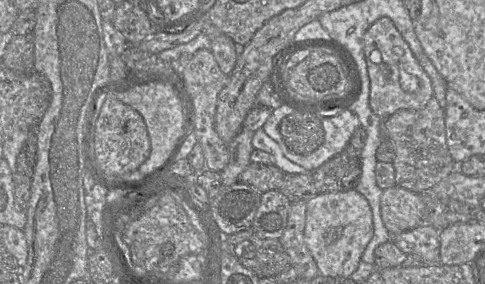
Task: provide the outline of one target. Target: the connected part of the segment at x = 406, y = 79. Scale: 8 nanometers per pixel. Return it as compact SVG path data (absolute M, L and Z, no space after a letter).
M381 17L363 35L363 51L370 79L369 105L380 118L398 110L419 110L433 97L432 83L392 20Z

